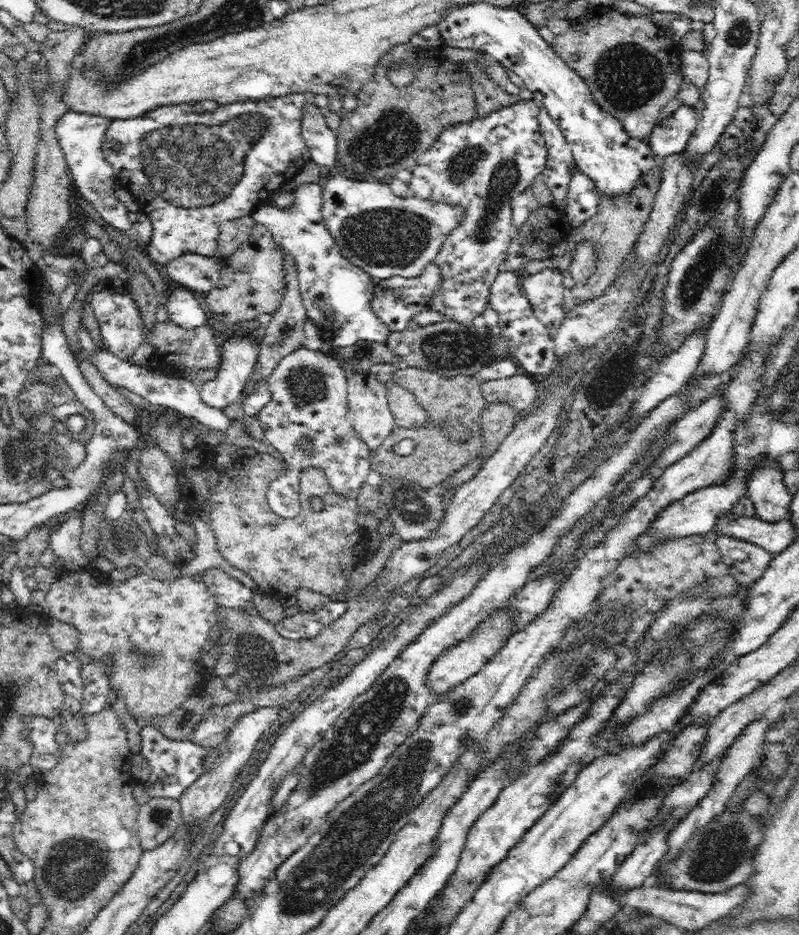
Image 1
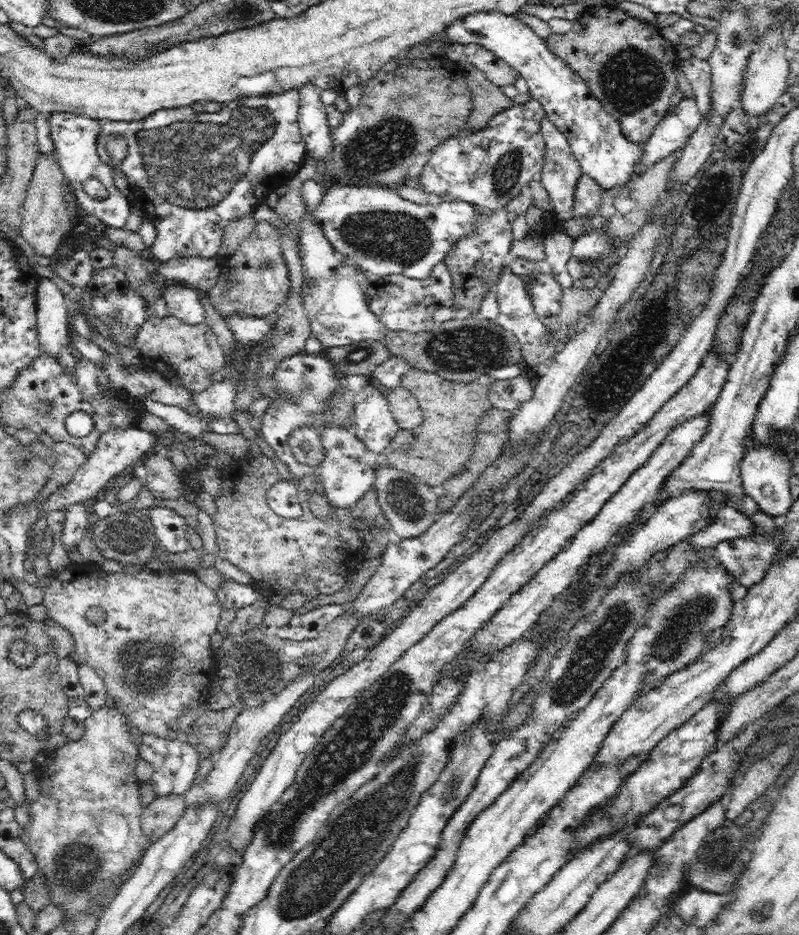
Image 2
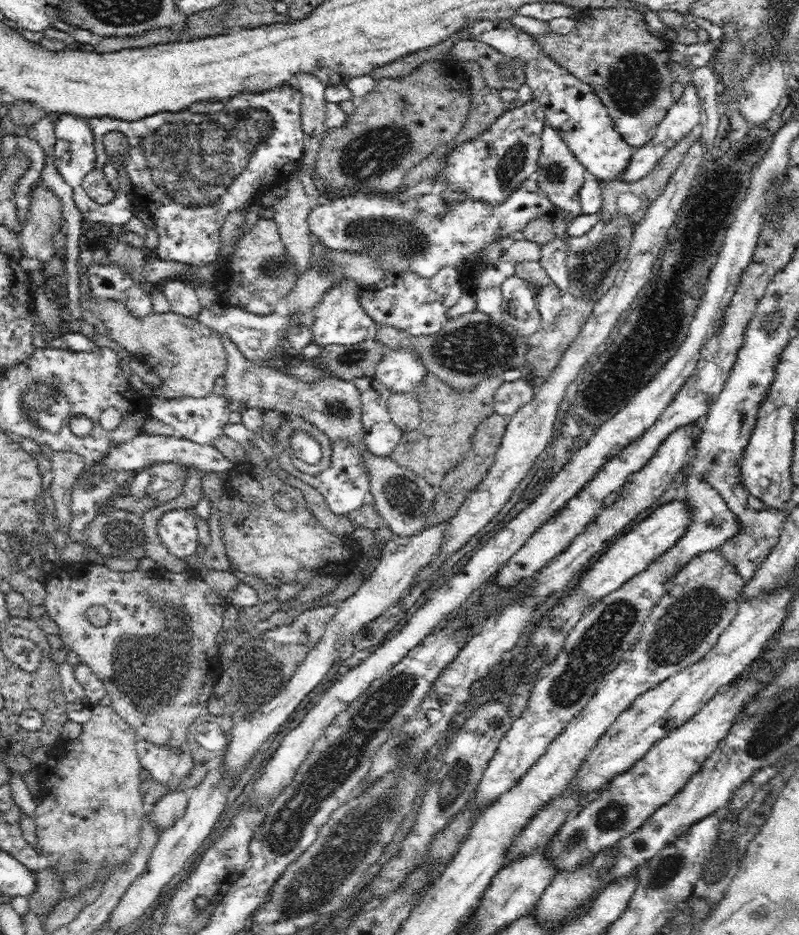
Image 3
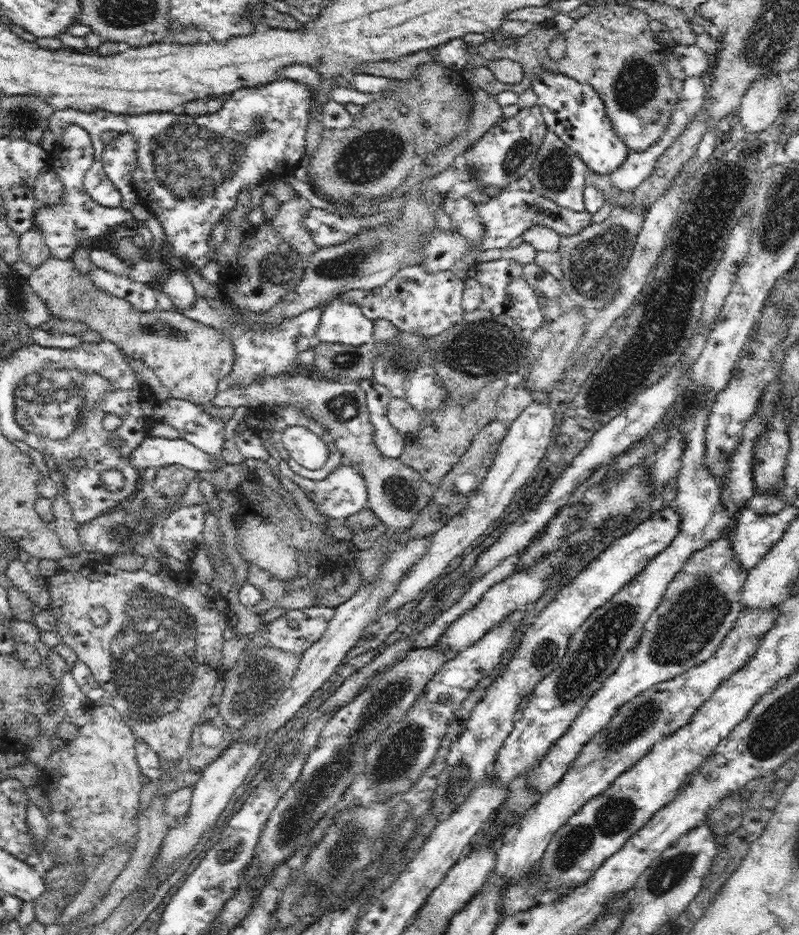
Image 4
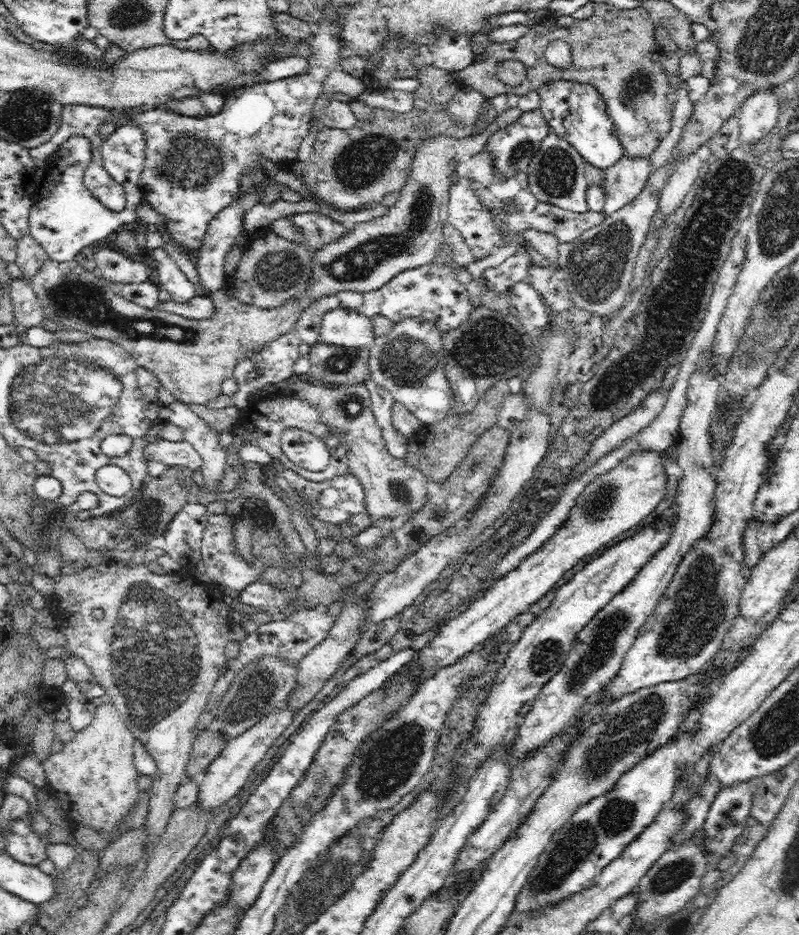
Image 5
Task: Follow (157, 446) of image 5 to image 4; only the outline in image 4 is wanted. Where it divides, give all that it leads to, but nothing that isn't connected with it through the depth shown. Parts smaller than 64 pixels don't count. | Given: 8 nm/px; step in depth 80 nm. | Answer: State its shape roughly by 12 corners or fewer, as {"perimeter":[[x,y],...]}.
{"perimeter":[[145,437],[128,461],[141,472],[181,464],[203,475],[218,460],[182,437]]}

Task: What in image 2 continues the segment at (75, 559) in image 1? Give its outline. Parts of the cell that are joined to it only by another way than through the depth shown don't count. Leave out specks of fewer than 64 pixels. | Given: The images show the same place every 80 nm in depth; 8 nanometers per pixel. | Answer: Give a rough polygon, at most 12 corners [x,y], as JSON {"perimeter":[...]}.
{"perimeter":[[102,498],[76,502],[64,511],[62,541],[67,552],[77,548]]}

